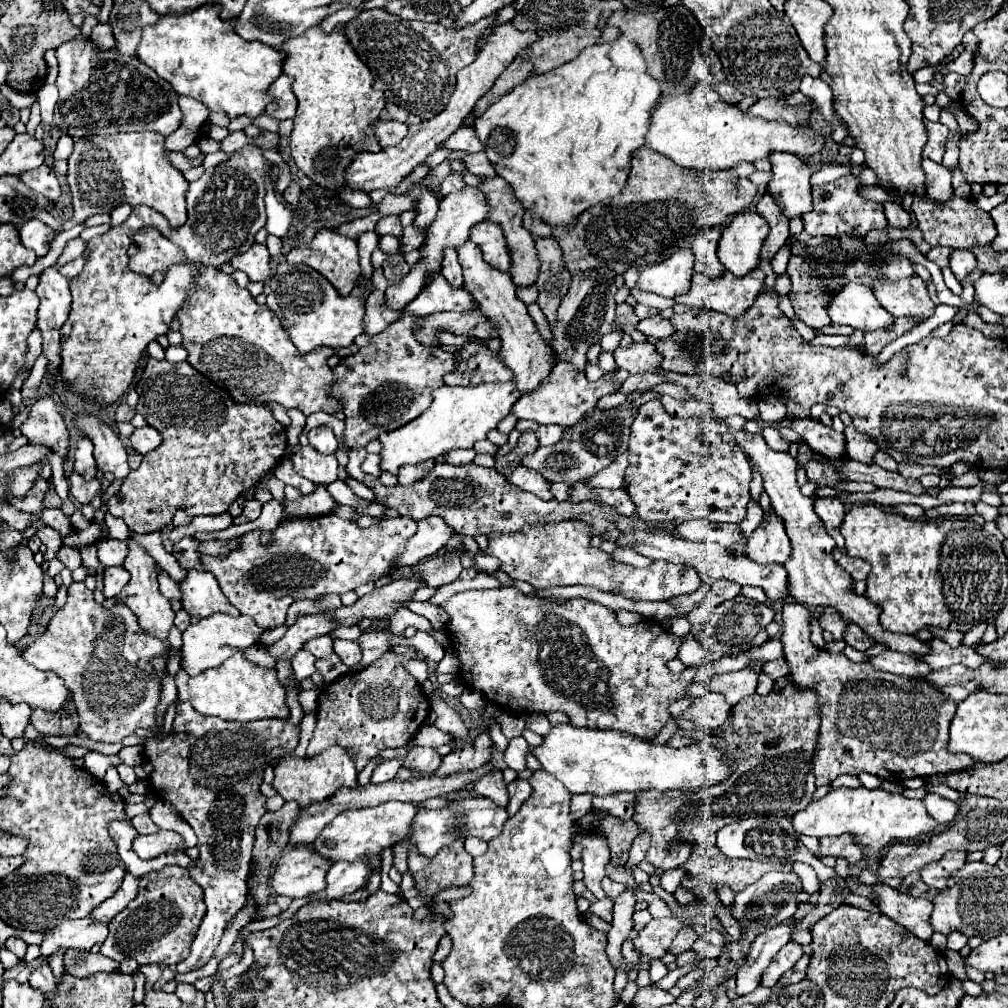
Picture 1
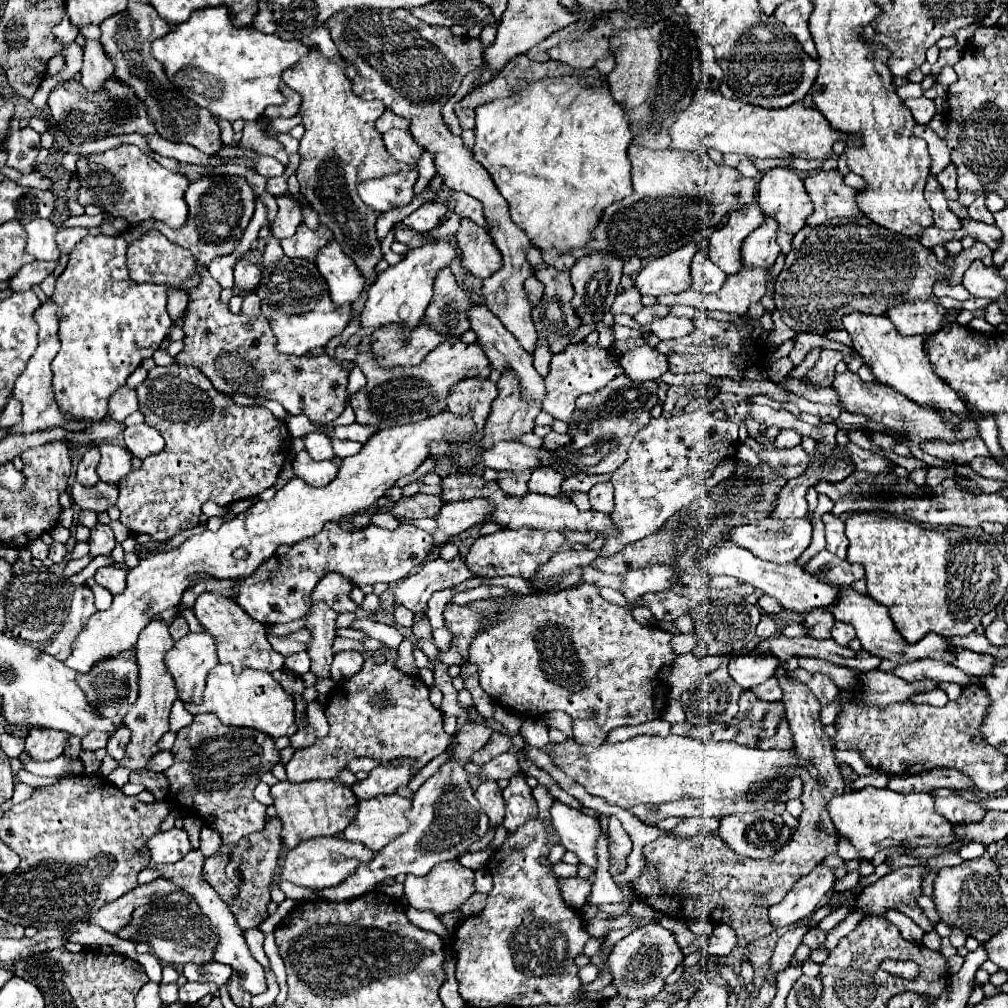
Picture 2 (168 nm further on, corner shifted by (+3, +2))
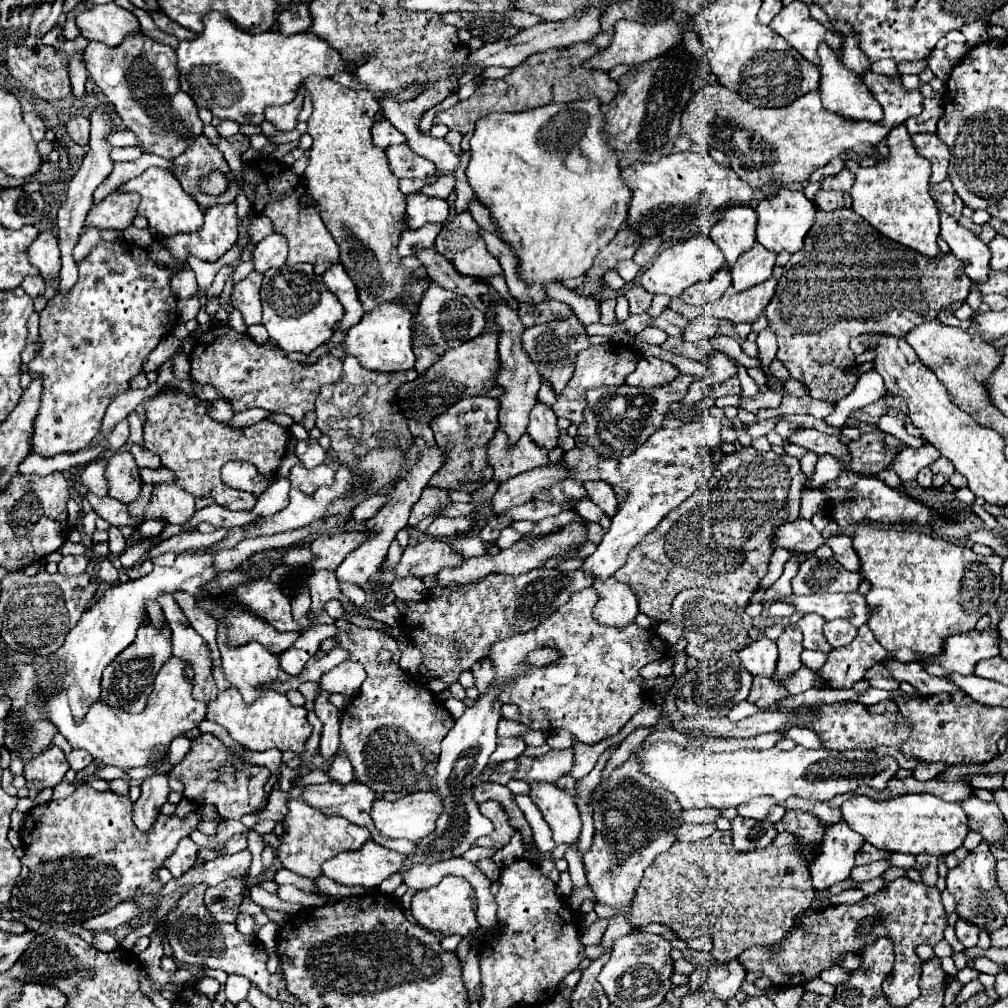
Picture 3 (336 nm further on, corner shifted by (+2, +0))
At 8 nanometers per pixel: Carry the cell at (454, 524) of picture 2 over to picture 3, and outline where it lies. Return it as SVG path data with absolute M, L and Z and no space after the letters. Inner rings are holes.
M558 464L518 474L508 482L502 482L502 486L498 486L498 492L492 500L492 508L488 510L488 514L502 514L514 506L530 502L534 494L538 494L538 490L546 490L558 482L564 482L566 478L570 478L570 472Z

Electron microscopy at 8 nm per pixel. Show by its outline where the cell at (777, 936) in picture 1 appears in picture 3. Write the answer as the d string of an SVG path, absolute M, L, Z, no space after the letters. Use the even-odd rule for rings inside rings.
M844 820L828 826L822 852L810 866L814 890L824 890L850 876L854 868L854 856L862 848L864 838L858 836Z

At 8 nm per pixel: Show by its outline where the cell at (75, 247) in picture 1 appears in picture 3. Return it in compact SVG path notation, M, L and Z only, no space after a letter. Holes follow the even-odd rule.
M112 192L100 202L94 202L86 218L86 226L116 228L124 230L132 226L138 208L138 194L134 192Z

